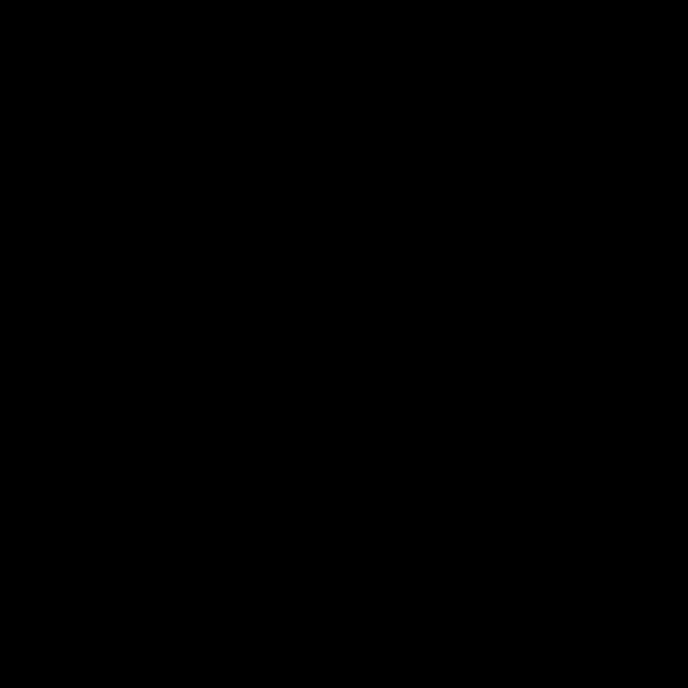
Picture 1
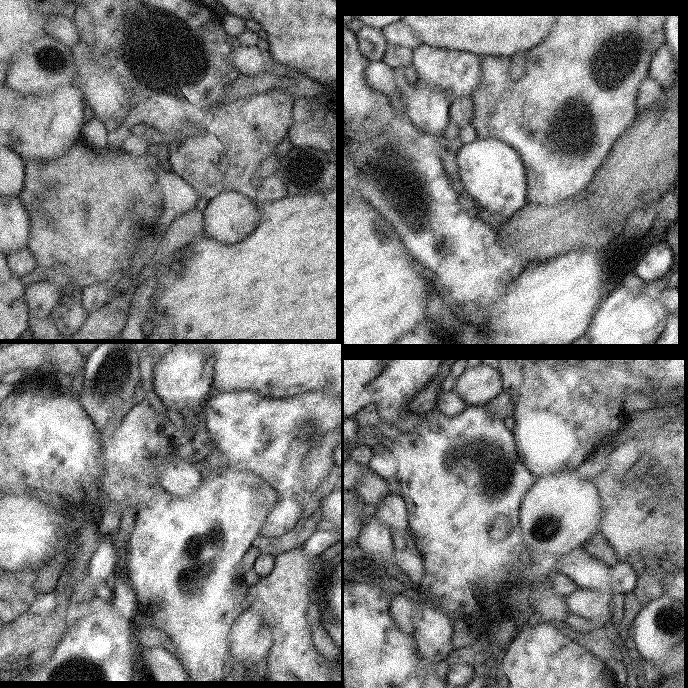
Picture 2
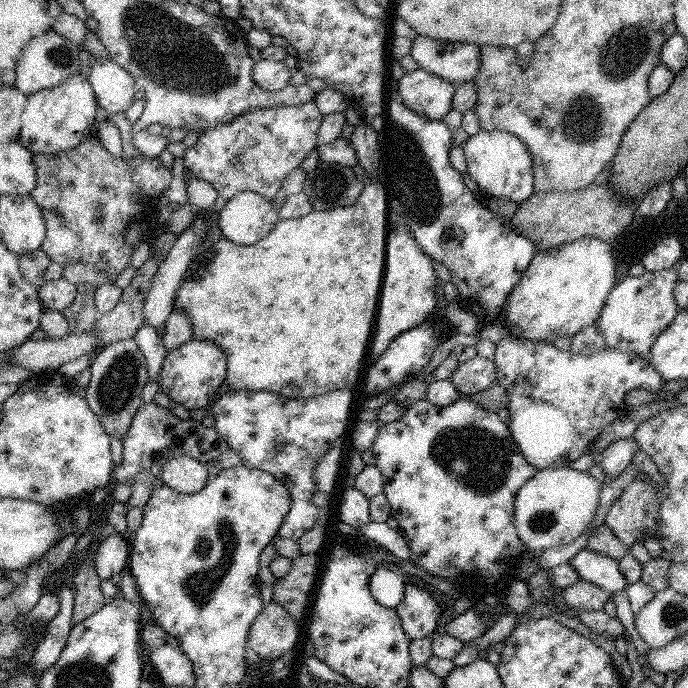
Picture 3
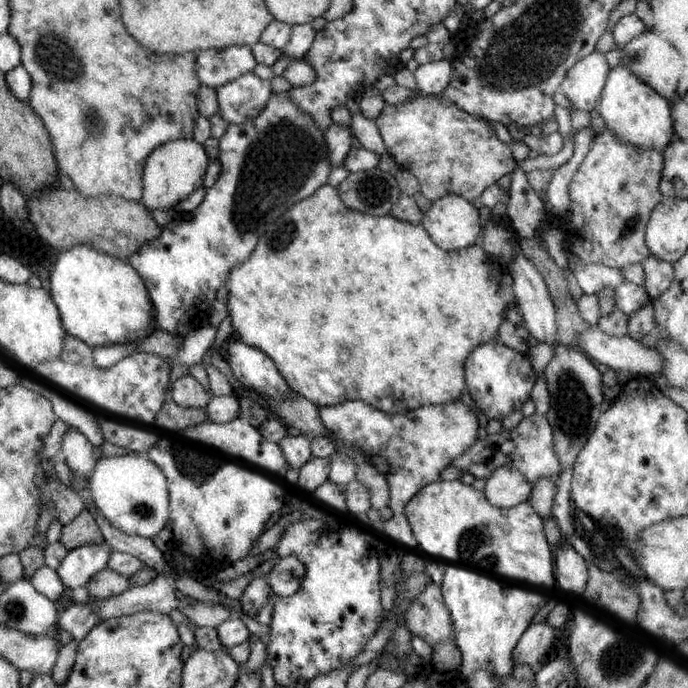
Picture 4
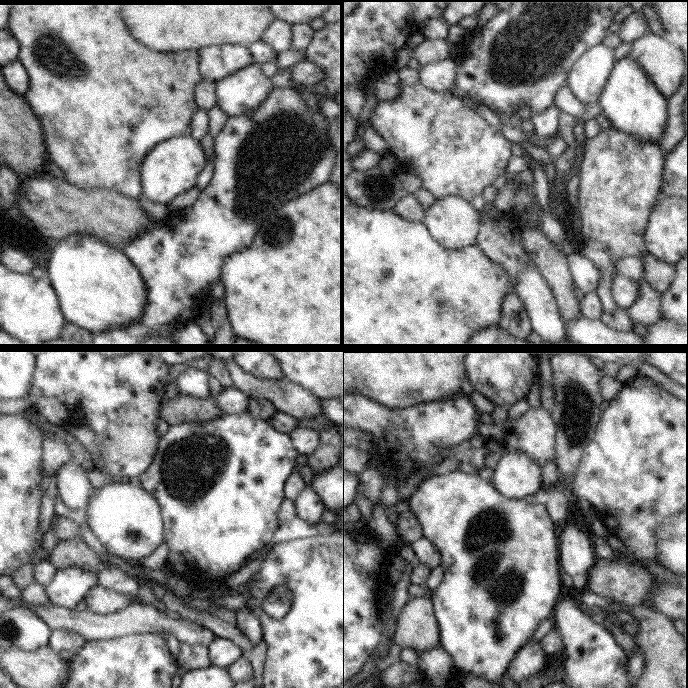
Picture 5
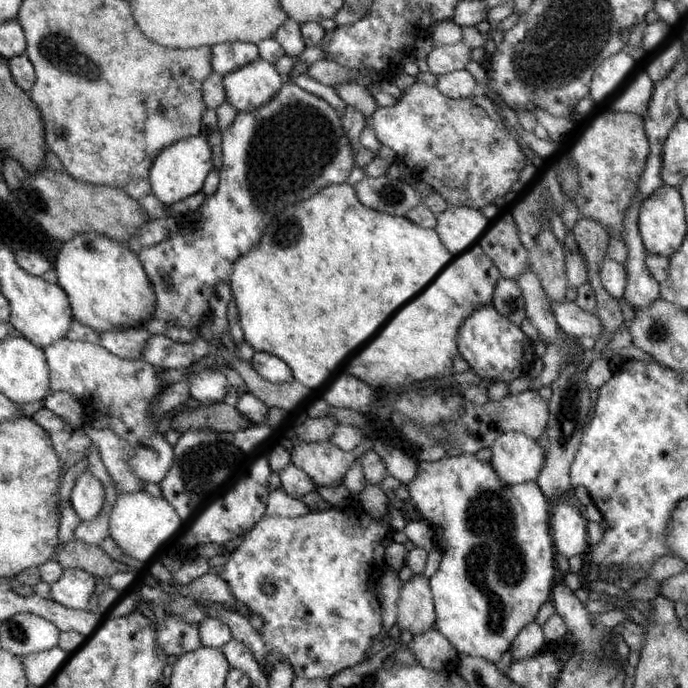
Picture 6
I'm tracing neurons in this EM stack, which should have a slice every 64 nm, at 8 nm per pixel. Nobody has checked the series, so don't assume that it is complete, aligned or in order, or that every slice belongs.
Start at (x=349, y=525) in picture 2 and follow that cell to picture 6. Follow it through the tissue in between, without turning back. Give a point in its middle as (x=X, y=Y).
(x=324, y=463)

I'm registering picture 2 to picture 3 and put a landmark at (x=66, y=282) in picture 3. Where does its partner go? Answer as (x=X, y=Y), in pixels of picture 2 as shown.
(x=54, y=283)

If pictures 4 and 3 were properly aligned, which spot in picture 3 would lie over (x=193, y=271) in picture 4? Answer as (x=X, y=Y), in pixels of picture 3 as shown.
(x=479, y=258)

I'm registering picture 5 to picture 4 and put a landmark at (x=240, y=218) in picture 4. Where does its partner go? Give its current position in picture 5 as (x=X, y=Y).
(x=241, y=213)

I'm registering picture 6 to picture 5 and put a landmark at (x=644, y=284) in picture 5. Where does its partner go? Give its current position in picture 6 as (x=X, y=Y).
(x=636, y=272)

